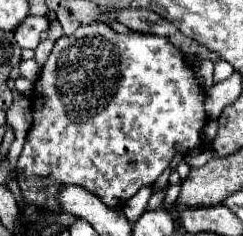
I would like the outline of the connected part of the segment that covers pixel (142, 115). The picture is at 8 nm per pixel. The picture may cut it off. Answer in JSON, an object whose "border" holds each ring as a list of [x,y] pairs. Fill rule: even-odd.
{"border":[[[103,23],[85,25],[85,27],[79,27],[75,31],[75,35],[59,37],[51,55],[49,55],[49,59],[47,59],[47,63],[41,69],[41,75],[39,75],[37,83],[35,83],[35,97],[33,97],[33,105],[31,105],[33,107],[33,125],[27,133],[27,141],[23,145],[19,161],[17,161],[17,181],[19,181],[19,187],[23,191],[25,203],[35,203],[37,207],[41,207],[49,213],[59,213],[59,205],[57,205],[57,199],[55,199],[57,197],[57,187],[59,185],[81,185],[87,191],[93,191],[93,195],[97,195],[107,207],[121,207],[123,203],[119,203],[119,201],[127,201],[141,187],[153,185],[157,181],[157,177],[169,167],[169,163],[173,161],[177,151],[189,153],[197,147],[203,147],[201,129],[207,123],[203,101],[205,101],[205,89],[195,75],[195,67],[189,65],[189,61],[181,55],[181,51],[177,51],[165,37],[151,35],[151,33],[137,33],[137,31],[121,35],[121,33],[113,31],[111,27],[107,27]]]}

